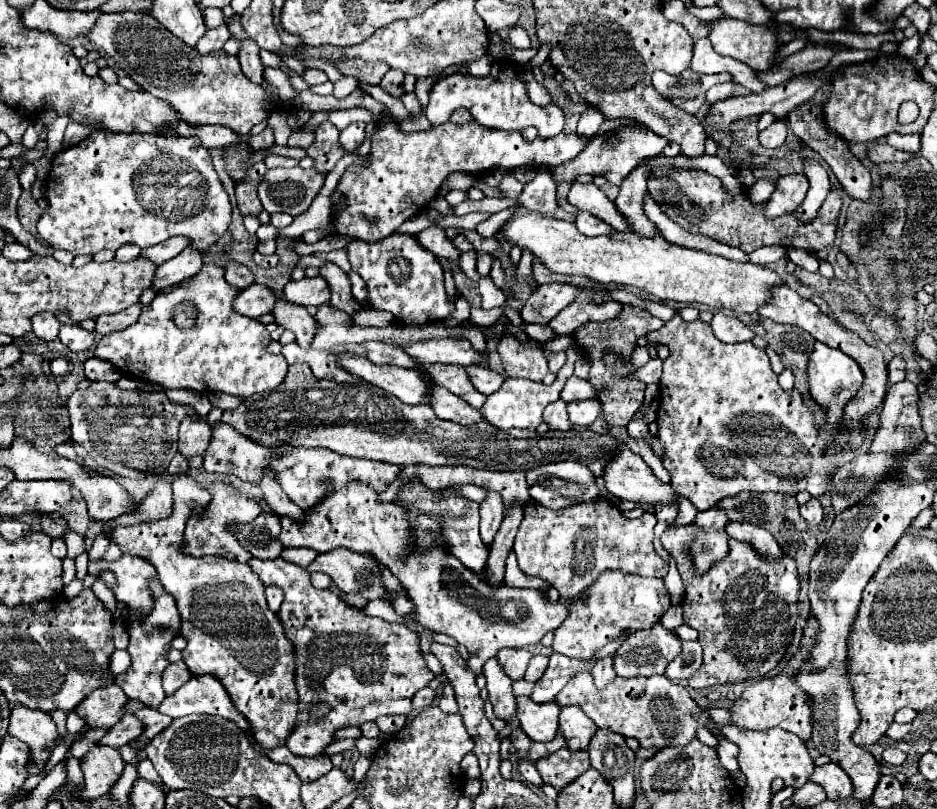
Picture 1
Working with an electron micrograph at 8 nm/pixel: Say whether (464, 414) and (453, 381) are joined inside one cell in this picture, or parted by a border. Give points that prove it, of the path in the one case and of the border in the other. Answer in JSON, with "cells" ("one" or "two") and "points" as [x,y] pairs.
{"cells":"two","points":[[431,382],[444,386],[449,392],[465,400],[469,406],[481,411]]}

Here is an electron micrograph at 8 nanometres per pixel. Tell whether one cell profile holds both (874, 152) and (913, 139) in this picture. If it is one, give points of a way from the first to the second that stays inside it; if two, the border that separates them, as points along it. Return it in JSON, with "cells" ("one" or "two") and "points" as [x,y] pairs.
{"cells":"two","points":[[883,141],[884,143],[890,144],[891,146],[893,146],[893,148],[896,148],[897,150],[904,150],[905,152],[916,153]]}

